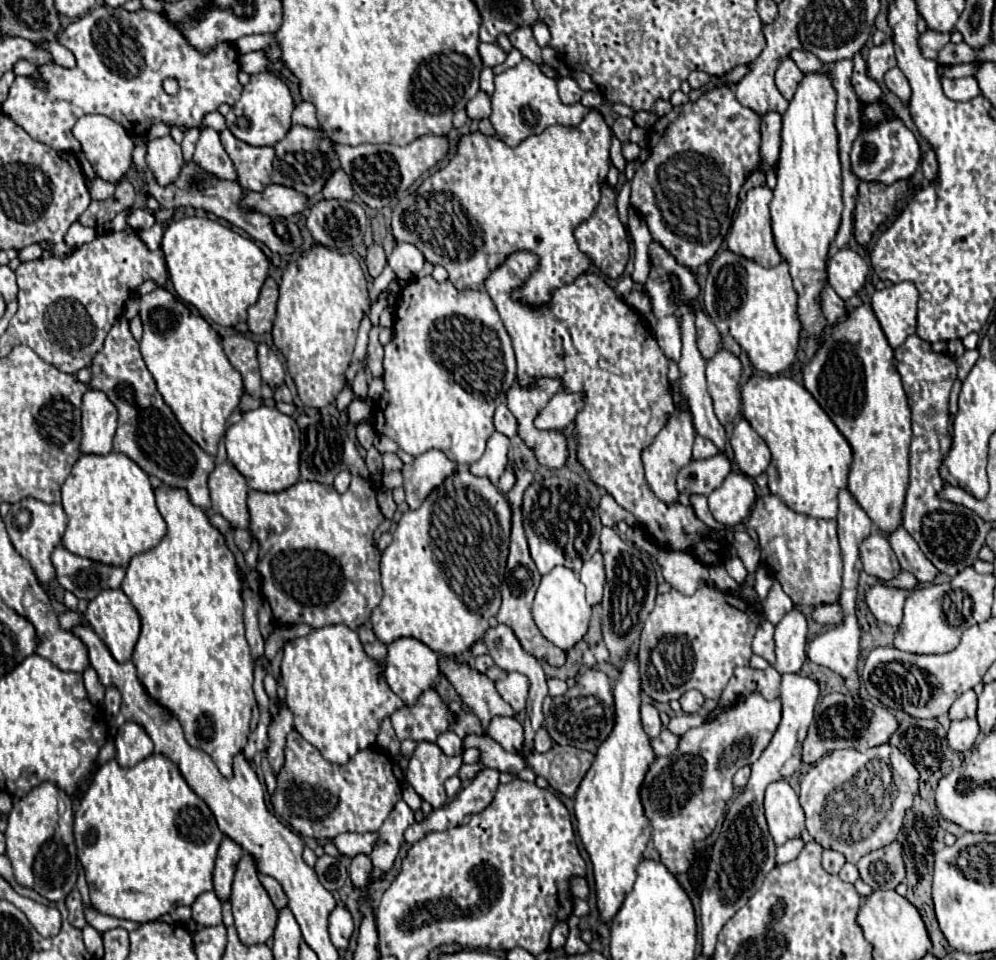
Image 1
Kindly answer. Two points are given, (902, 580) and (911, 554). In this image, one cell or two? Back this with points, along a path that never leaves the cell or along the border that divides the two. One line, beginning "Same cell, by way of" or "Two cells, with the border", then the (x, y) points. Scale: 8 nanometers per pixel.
Two cells, with the border (902, 571), (908, 571), (911, 575), (913, 575), (915, 579), (918, 579), (919, 585)

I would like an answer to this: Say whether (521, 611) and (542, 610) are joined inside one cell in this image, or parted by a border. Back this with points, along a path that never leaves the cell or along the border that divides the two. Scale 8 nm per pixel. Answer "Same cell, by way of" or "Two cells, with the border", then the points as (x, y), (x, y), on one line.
Two cells, with the border (542, 576), (532, 604), (533, 621), (535, 621), (535, 625), (539, 628), (541, 635), (547, 641), (550, 641), (554, 646), (566, 652)

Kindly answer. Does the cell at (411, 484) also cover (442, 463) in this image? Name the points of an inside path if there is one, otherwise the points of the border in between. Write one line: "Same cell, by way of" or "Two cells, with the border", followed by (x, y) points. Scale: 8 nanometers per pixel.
Same cell, by way of (426, 470)

